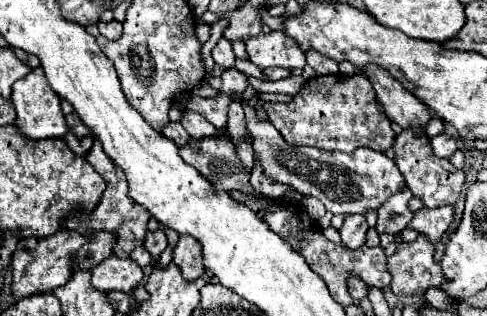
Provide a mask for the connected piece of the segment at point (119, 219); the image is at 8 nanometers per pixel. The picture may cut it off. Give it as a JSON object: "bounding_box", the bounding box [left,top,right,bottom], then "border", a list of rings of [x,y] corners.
{"bounding_box":[62,140,150,258],"border":[[[94,140],[94,146],[90,148],[90,152],[84,158],[86,158],[86,162],[90,162],[96,168],[96,172],[102,174],[102,178],[106,180],[106,190],[102,194],[100,204],[94,208],[94,212],[71,214],[62,222],[62,230],[78,230],[78,232],[84,232],[84,235],[90,235],[98,230],[114,232],[116,234],[116,246],[114,246],[112,254],[116,254],[116,258],[128,258],[134,248],[144,244],[144,236],[148,232],[150,212],[146,208],[142,208],[140,204],[134,204],[132,198],[128,198],[128,182],[126,182],[124,170],[118,168],[112,160],[104,160],[104,150],[100,148],[98,140]]]}

